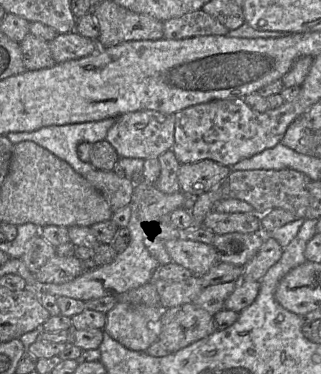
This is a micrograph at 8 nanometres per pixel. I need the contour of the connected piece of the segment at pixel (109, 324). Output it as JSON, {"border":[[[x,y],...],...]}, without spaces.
{"border":[[[116,302],[106,313],[103,330],[124,347],[145,352],[159,340],[162,313],[162,308]]]}

